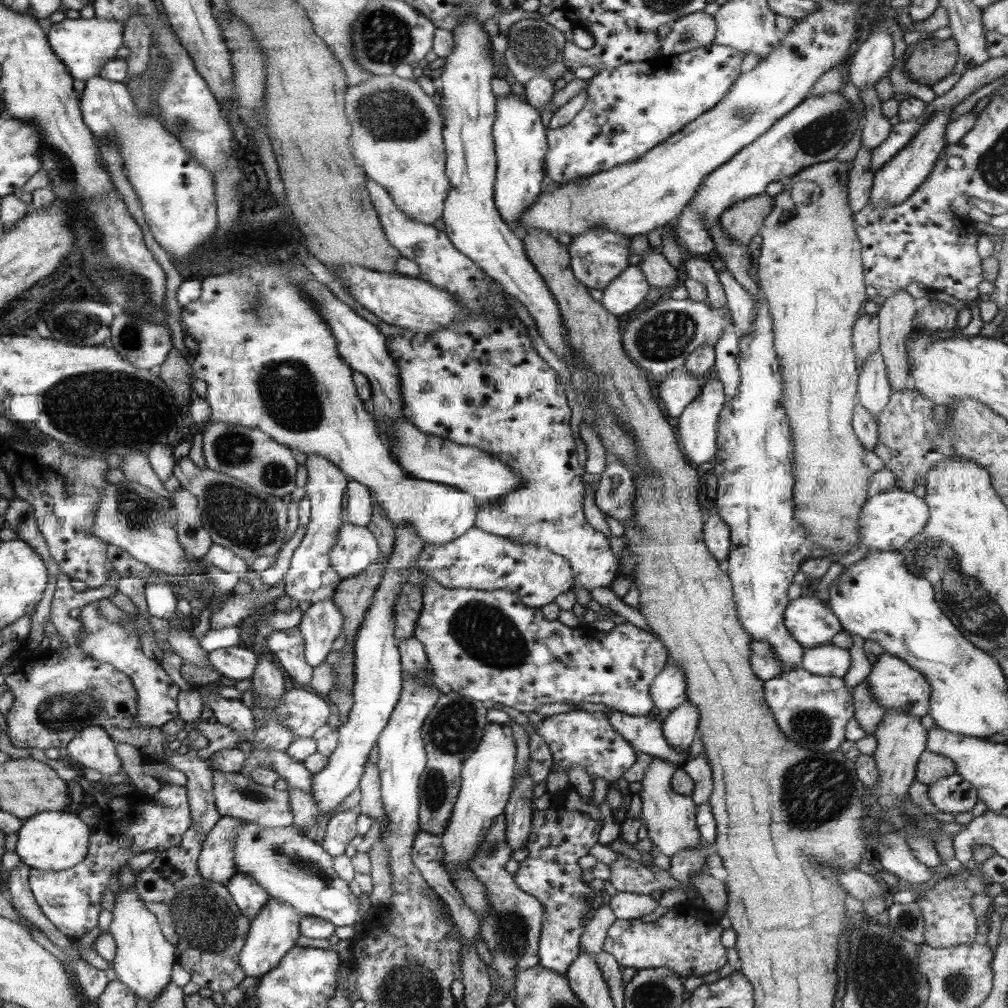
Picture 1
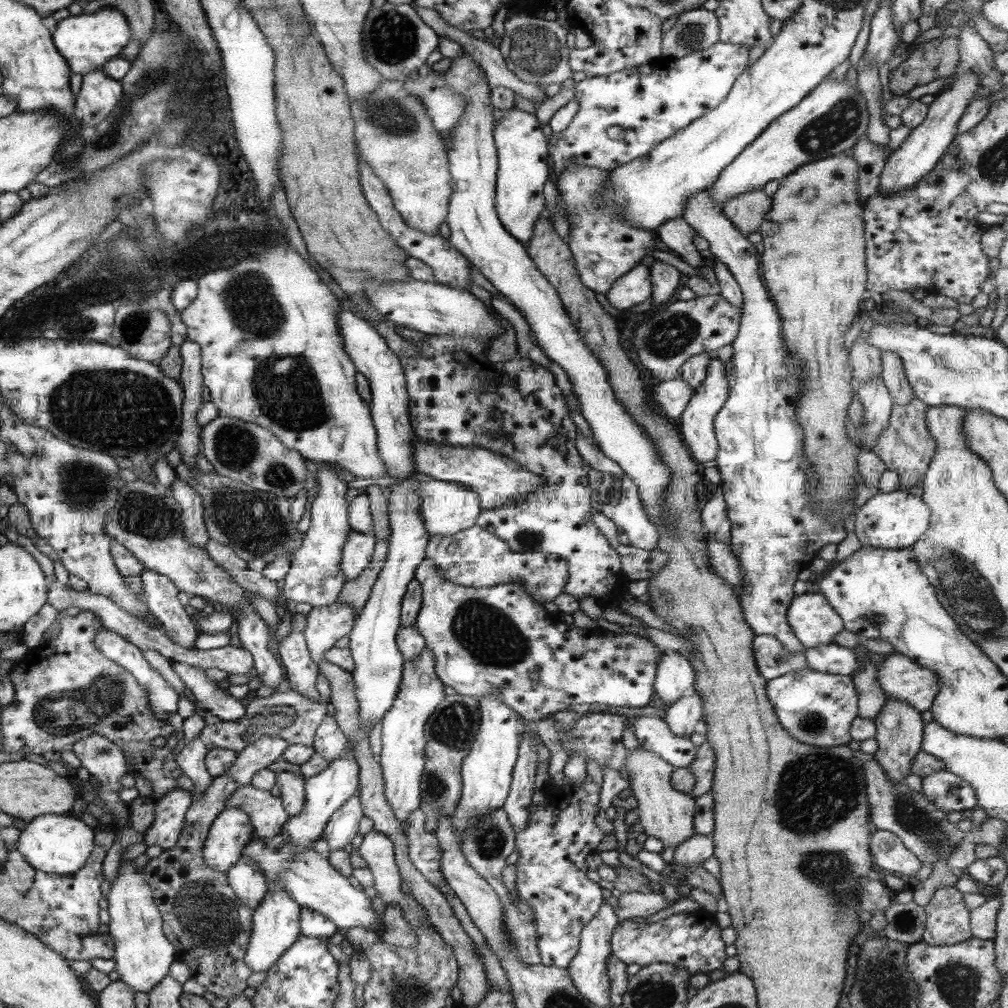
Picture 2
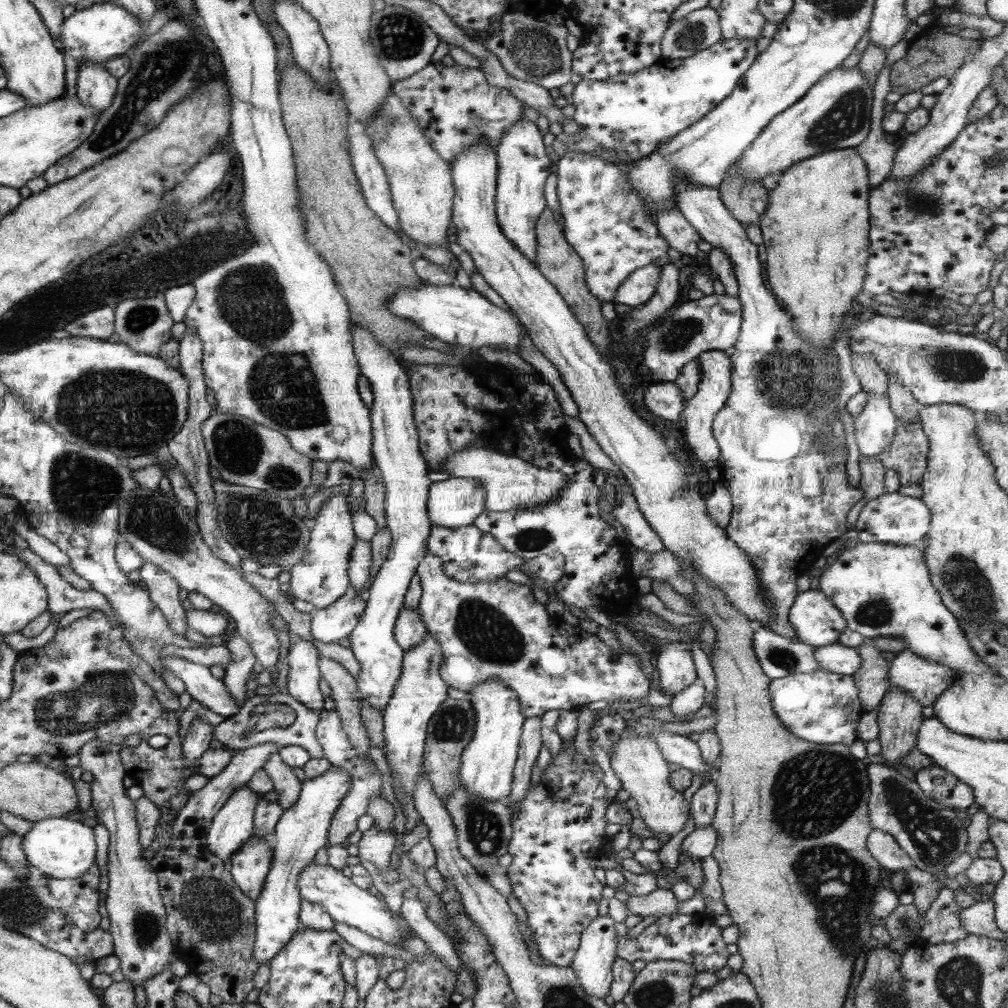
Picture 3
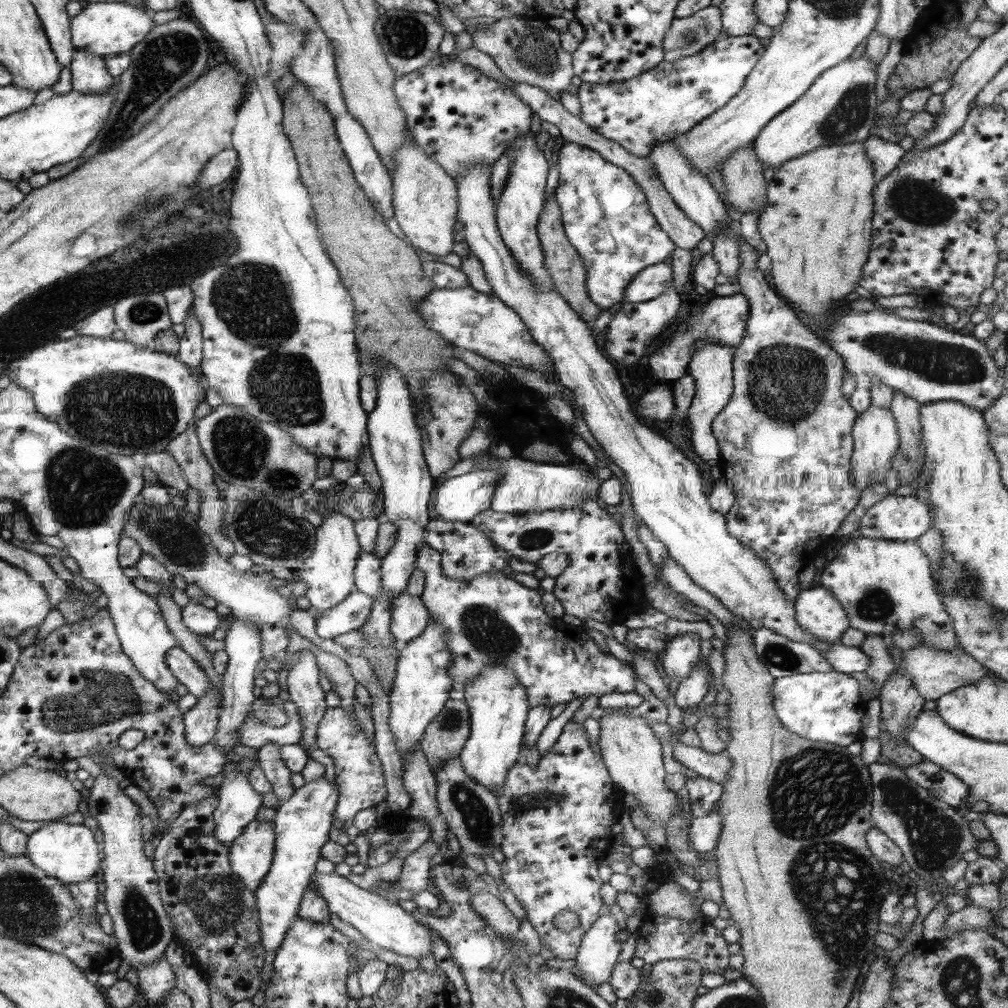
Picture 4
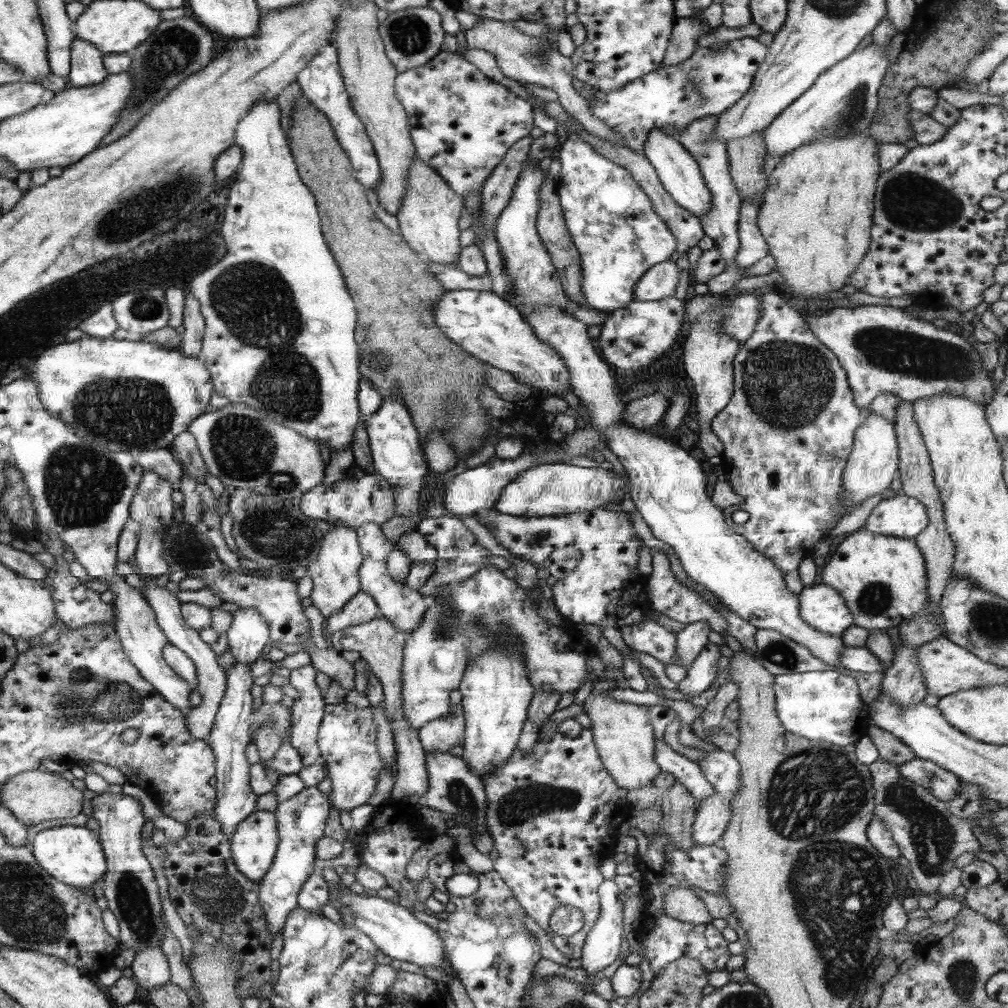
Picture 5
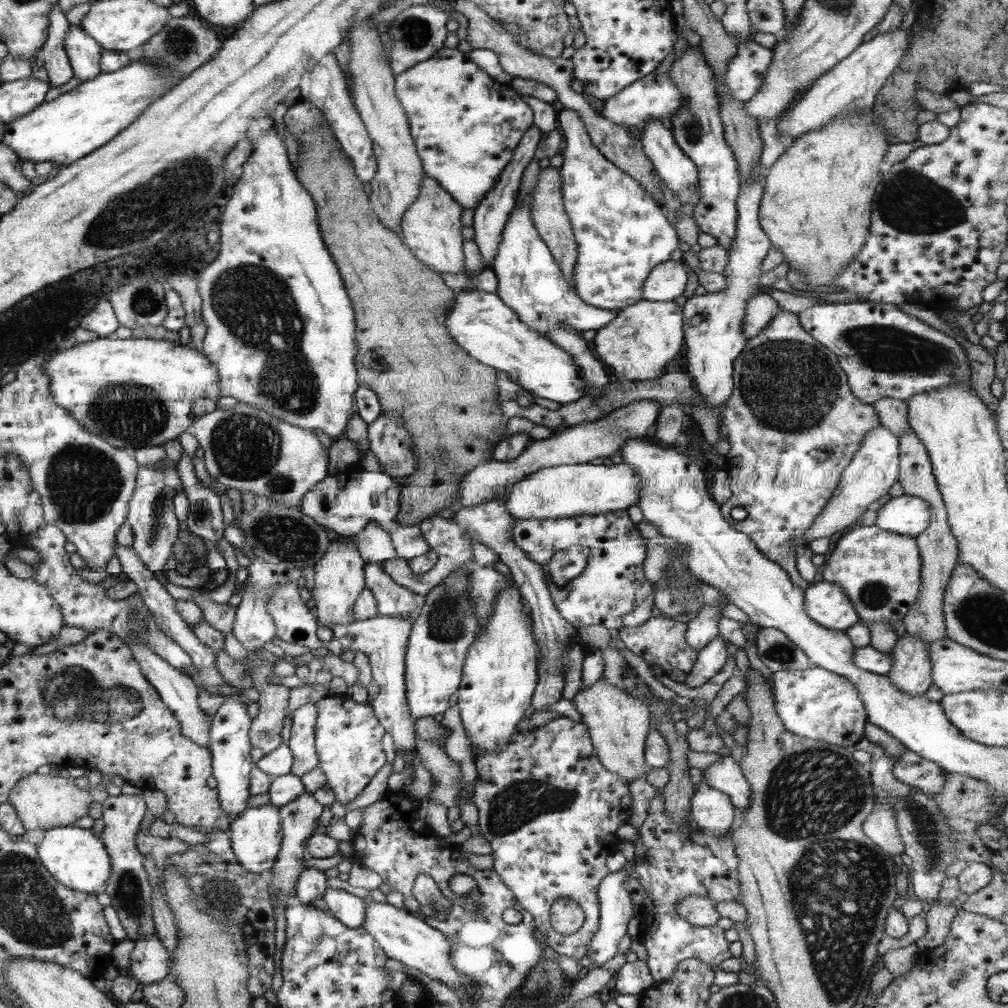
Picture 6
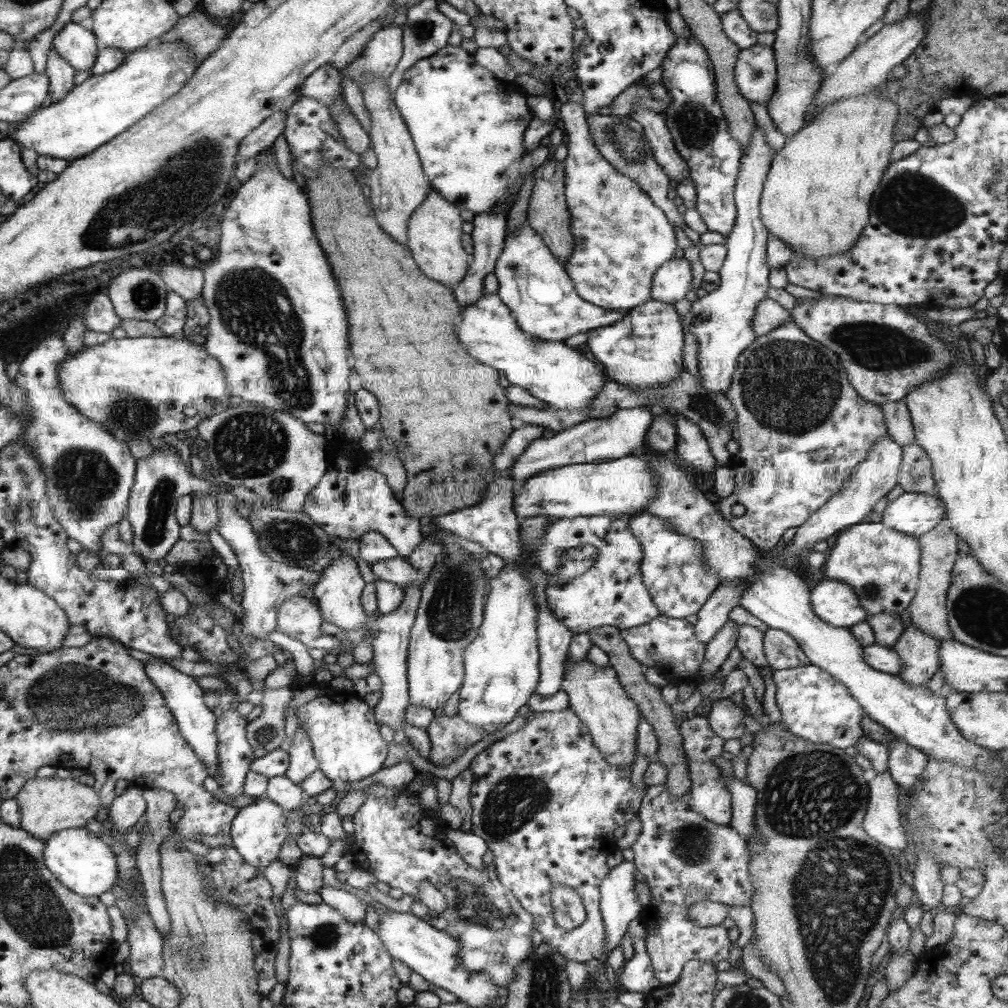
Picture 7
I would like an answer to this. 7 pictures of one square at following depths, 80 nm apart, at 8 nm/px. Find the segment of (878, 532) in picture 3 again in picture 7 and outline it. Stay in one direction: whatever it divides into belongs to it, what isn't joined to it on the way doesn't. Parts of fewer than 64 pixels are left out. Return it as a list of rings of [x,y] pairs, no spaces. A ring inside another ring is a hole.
[[[906,492],[889,501],[882,514],[882,524],[903,534],[919,537],[945,519],[946,507],[940,497]]]

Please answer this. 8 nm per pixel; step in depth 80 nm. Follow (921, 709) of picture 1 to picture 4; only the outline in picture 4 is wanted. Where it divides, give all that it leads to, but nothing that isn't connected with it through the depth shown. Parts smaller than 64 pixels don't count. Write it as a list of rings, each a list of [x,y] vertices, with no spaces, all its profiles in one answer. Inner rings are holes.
[[[920,645],[903,651],[900,667],[913,680],[915,687],[925,700],[936,700],[949,692],[974,684],[985,677],[995,676],[978,660],[962,649],[947,651],[930,645]]]

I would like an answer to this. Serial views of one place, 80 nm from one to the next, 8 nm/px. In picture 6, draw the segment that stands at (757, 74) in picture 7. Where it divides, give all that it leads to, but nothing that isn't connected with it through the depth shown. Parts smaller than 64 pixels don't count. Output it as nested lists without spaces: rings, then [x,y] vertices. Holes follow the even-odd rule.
[[[753,40],[738,42],[738,51],[725,72],[729,97],[746,102],[756,96],[764,84],[765,74],[771,68],[772,59],[772,49],[764,48]]]

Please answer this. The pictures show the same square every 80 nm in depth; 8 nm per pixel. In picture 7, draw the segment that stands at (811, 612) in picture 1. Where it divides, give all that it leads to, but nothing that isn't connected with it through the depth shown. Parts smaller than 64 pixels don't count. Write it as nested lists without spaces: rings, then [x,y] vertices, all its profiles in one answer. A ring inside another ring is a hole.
[[[830,577],[812,584],[810,600],[815,614],[833,627],[850,629],[869,615],[849,584]]]

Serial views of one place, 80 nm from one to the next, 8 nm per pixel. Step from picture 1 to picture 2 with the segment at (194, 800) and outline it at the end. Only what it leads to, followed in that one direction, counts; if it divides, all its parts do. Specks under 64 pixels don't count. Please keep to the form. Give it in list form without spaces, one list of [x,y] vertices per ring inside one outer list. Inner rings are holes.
[[[203,732],[202,737],[199,735],[195,736],[188,742],[188,744],[184,744],[183,749],[181,752],[176,755],[176,761],[178,767],[180,767],[180,770],[182,774],[185,774],[186,776],[189,776],[194,781],[194,786],[189,790],[193,798],[199,797],[206,789],[207,786],[210,786],[210,783],[213,781],[214,776],[212,776],[205,765],[205,756],[206,753],[211,749],[211,747],[206,743],[206,740],[203,738]]]

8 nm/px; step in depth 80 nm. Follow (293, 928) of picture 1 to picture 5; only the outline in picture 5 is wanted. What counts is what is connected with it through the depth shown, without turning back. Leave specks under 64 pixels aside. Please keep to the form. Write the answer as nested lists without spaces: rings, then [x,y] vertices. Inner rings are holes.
[[[306,786],[292,798],[278,803],[275,809],[280,825],[280,846],[277,847],[276,859],[269,873],[259,882],[262,908],[265,910],[270,936],[274,938],[284,930],[288,916],[300,906],[301,890],[315,872],[316,846],[324,838],[326,818],[332,807],[332,802],[326,799],[317,786]]]

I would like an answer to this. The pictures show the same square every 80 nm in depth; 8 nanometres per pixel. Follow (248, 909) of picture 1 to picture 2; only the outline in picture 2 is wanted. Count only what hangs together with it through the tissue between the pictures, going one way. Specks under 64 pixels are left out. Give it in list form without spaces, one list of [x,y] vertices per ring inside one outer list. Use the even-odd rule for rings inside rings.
[[[240,860],[238,864],[234,864],[226,874],[229,878],[230,886],[237,894],[238,900],[241,900],[250,906],[254,911],[262,904],[265,899],[269,886],[260,865],[254,860]]]

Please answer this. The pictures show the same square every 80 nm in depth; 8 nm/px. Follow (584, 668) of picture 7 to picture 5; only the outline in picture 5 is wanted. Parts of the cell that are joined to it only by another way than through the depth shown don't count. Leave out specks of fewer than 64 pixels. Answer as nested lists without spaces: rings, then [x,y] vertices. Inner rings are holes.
[[[597,688],[583,702],[584,712],[591,722],[591,733],[600,760],[606,770],[615,778],[618,786],[626,790],[637,789],[647,784],[653,785],[653,780],[661,770],[654,762],[655,736],[646,705],[635,705],[615,700],[611,695]]]

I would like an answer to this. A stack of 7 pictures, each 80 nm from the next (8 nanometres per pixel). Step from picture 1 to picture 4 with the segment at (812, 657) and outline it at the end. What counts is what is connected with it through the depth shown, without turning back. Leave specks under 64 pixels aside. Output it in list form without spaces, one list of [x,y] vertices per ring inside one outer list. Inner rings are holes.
[[[840,642],[834,643],[825,652],[822,658],[836,671],[849,674],[851,672],[865,672],[868,669],[869,658],[867,654],[858,647],[846,646]]]

